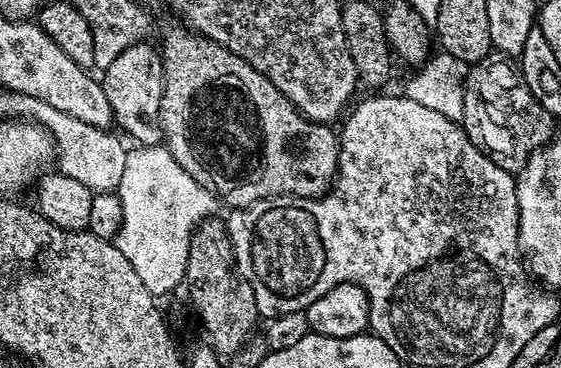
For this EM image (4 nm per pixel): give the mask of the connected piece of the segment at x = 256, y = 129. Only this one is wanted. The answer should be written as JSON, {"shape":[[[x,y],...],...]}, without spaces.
{"shape":[[[177,26],[162,40],[163,97],[159,118],[165,147],[219,201],[231,209],[246,208],[271,196],[326,195],[338,175],[338,136],[328,124],[308,120],[298,107],[263,72],[256,70],[232,50],[212,42],[206,36]]]}

